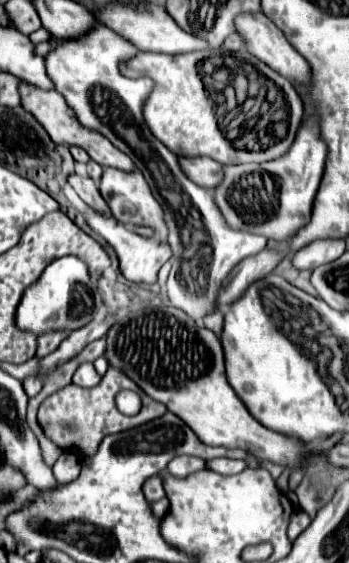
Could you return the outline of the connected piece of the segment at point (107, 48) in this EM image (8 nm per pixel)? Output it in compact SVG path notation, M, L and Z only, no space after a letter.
M96 24L94 30L82 34L80 38L60 40L56 44L56 48L46 54L44 64L46 64L46 74L50 76L50 80L54 84L54 90L66 98L66 104L74 110L78 122L86 128L92 128L92 130L104 134L118 150L122 150L124 154L128 154L132 158L136 168L150 182L154 198L158 198L158 202L164 208L168 230L170 230L168 244L172 248L172 270L170 270L170 276L166 282L168 298L170 298L172 306L184 310L190 318L202 320L208 312L212 312L218 306L216 298L218 298L218 290L220 290L224 278L232 272L232 268L242 258L248 258L248 256L262 252L266 248L266 238L256 236L256 234L230 230L226 226L226 220L222 218L222 212L218 210L218 206L214 206L212 192L190 182L186 178L186 174L182 174L182 168L178 166L178 156L172 150L168 150L158 138L152 136L152 132L148 130L148 126L142 118L142 102L150 94L154 82L150 82L148 78L138 78L138 80L124 78L118 72L118 64L126 58L132 58L136 52L138 50L130 42L126 42L122 36L114 34L110 28L106 28L102 24Z

